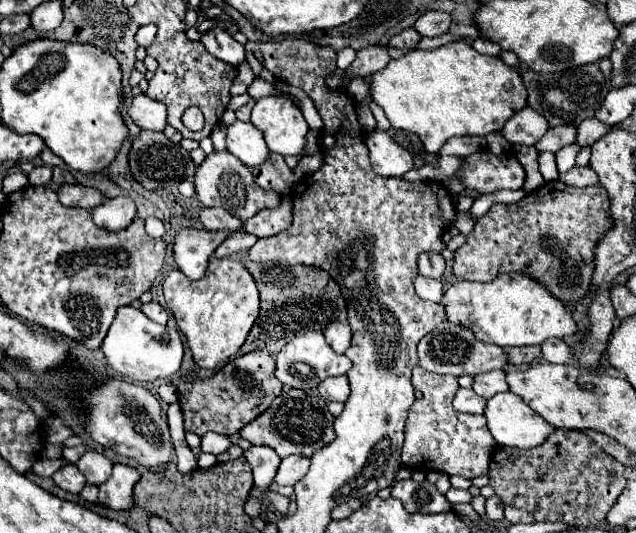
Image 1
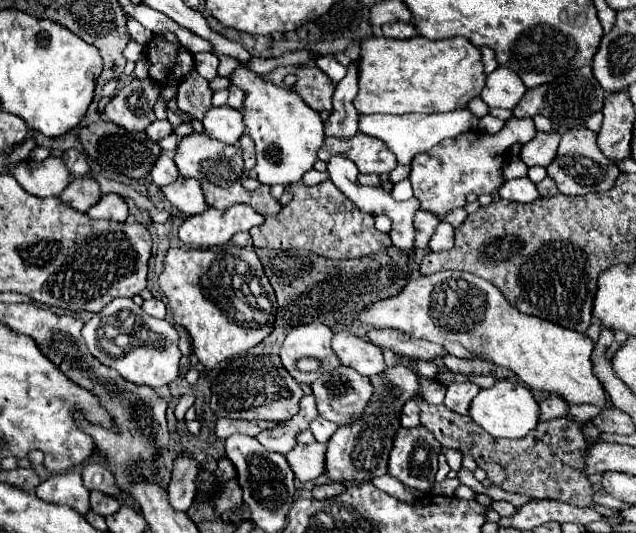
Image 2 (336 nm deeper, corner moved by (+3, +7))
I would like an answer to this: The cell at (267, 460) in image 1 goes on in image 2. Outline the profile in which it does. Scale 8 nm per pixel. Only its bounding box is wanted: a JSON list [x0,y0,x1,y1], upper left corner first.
[258,396,316,454]

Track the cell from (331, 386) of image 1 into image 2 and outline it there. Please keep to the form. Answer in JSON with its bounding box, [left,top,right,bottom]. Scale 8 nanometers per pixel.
[310,366,372,426]

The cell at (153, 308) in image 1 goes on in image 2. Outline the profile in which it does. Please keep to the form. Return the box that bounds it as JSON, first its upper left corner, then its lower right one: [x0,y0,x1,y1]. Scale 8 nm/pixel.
[142,298,166,318]

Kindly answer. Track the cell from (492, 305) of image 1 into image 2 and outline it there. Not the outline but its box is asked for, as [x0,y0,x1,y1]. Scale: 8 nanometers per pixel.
[358,270,608,406]

